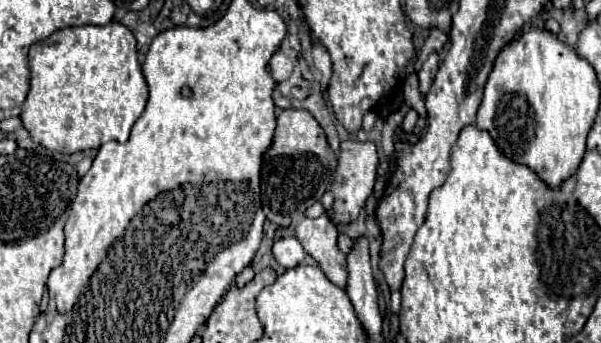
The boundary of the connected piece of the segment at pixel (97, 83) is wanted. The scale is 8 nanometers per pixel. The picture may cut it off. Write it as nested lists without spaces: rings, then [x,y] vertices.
[[[120,23],[108,25],[82,25],[54,31],[50,37],[34,43],[28,51],[30,89],[22,103],[22,125],[28,129],[34,143],[58,151],[76,153],[84,149],[98,149],[108,141],[128,141],[130,129],[142,115],[148,101],[148,85],[144,81],[136,39],[132,31]]]

